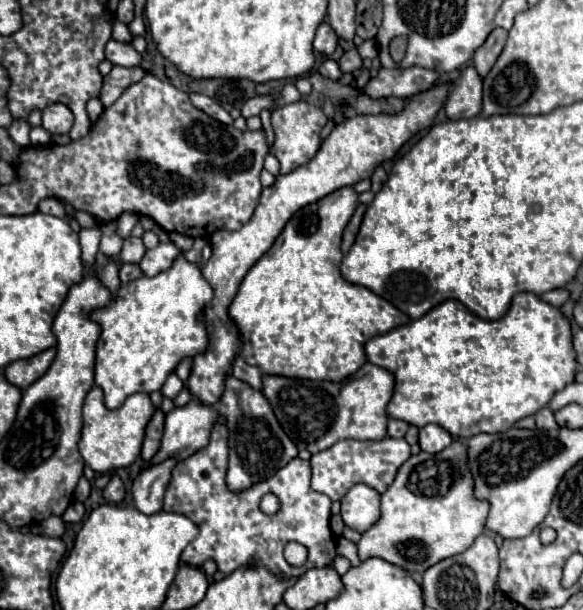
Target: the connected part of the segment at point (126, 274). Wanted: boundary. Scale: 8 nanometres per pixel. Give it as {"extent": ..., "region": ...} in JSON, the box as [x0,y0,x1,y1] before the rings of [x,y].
{"extent":[119,263,143,283],"region":[[[123,263],[123,265],[121,265],[119,277],[121,277],[121,281],[123,281],[123,283],[133,281],[133,279],[139,279],[141,275],[143,275],[143,271],[141,271],[141,267],[139,267],[139,265],[135,265],[135,263]]]}

